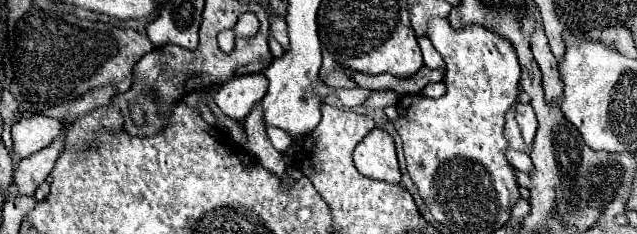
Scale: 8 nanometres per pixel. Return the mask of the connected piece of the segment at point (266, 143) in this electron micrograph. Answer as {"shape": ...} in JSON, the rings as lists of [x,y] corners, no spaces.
{"shape":[[[257,102],[257,104],[255,104],[255,110],[251,110],[251,114],[247,114],[247,118],[245,118],[245,136],[247,136],[245,148],[247,148],[263,166],[267,166],[269,172],[281,176],[283,186],[291,186],[295,180],[285,174],[283,154],[277,152],[277,150],[271,146],[271,140],[267,138],[265,128],[267,128],[267,126],[263,126],[263,110],[259,110],[259,102]]]}

